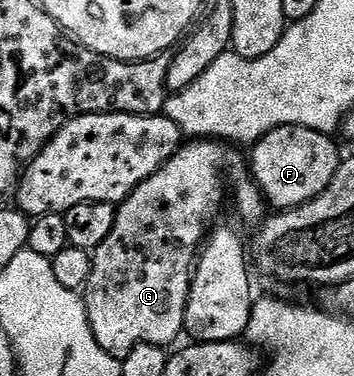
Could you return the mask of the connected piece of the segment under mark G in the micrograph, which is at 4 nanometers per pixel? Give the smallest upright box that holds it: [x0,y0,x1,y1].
[82,140,240,356]

